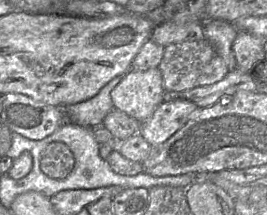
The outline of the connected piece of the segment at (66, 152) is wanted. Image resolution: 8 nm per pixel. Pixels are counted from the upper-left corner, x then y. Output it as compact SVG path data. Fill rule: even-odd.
M52 142L41 153L40 169L52 179L66 178L74 166L74 155L63 142Z

